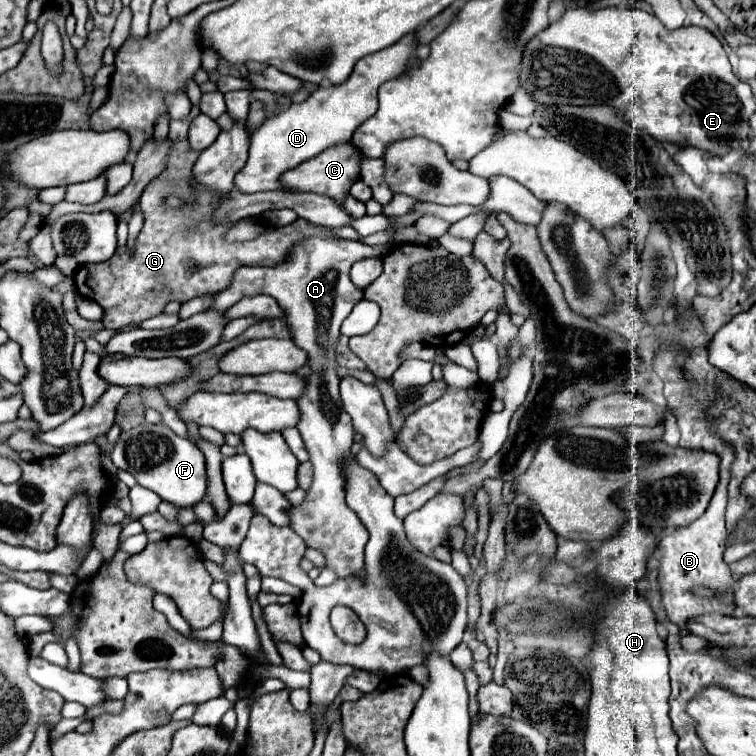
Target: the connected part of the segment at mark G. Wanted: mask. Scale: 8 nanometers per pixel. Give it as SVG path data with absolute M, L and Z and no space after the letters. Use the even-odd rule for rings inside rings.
M193 106L189 116L183 120L171 120L169 138L175 142L173 152L169 154L167 170L161 172L141 194L139 210L145 216L143 230L137 238L133 254L127 246L117 248L111 260L99 264L85 264L75 274L75 286L81 296L95 300L105 315L102 319L106 329L121 331L129 326L139 326L143 320L157 316L163 312L169 300L187 302L195 296L211 296L217 294L231 284L231 276L241 266L275 266L287 256L287 248L291 248L297 240L307 236L323 236L333 238L333 234L325 228L309 226L307 220L299 218L297 222L275 228L273 232L265 232L251 242L225 242L223 236L233 224L215 226L211 224L211 212L219 204L223 196L213 192L197 192L193 194L189 188L191 168L199 156L199 152L191 150L187 144L187 130L191 120L199 114L199 108ZM167 196L179 196L183 200L181 208L167 208Z

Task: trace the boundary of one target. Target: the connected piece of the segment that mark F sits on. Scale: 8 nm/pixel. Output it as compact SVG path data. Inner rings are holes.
M145 422L121 432L111 450L111 460L117 468L133 474L137 478L137 484L153 490L177 508L191 508L205 496L207 482L203 452L189 438L175 436L175 432L171 432L163 424Z

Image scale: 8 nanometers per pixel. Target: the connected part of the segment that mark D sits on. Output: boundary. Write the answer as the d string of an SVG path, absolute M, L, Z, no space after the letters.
M405 36L399 44L385 48L383 52L365 56L355 64L355 72L337 86L319 86L301 104L291 104L281 114L269 118L257 132L251 134L247 164L235 176L235 188L241 192L279 190L281 172L295 168L297 164L313 158L315 154L331 148L339 142L351 140L355 128L377 112L377 90L383 82L401 76L407 70L407 62L415 50L415 36Z

